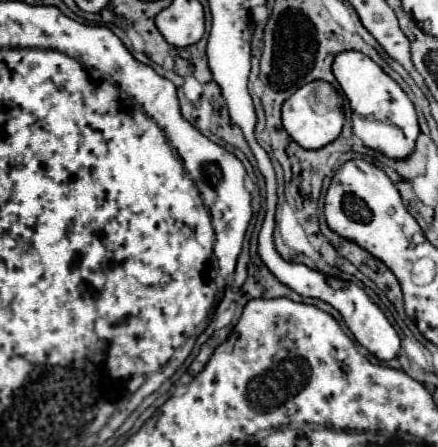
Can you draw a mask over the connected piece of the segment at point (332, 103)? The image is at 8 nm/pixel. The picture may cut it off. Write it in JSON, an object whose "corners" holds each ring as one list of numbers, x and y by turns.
{"corners":[[321,80,309,82,285,100,283,128,299,146,303,146,307,150,323,148,341,134,343,120,345,120,341,104,343,104,343,96,329,82,321,82]]}

